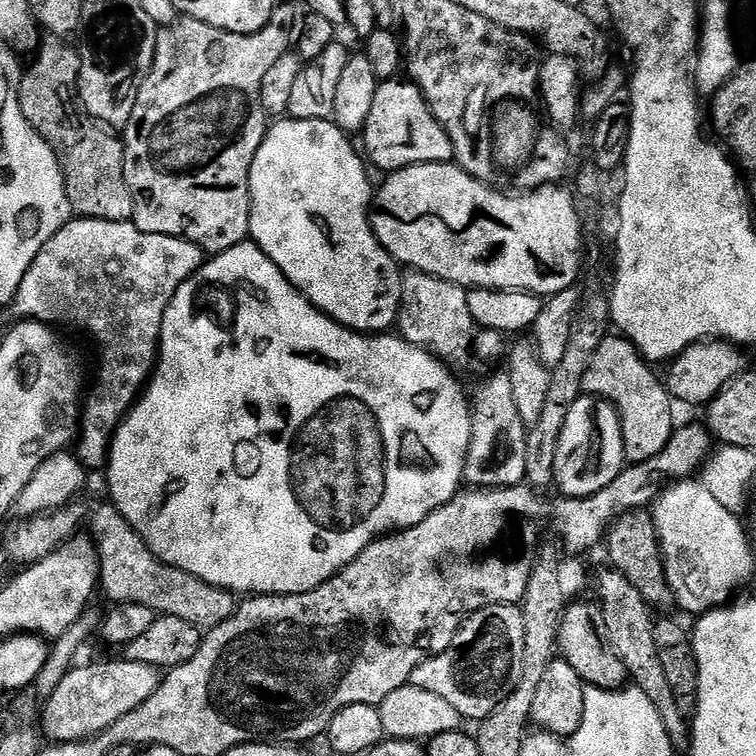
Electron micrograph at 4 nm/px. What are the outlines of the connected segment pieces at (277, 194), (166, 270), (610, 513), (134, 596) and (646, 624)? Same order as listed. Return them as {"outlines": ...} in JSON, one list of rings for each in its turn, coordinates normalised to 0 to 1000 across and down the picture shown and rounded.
{"outlines":[[[[370,156],[356,168],[352,183],[341,198],[341,204],[333,216],[331,225],[331,246],[328,255],[333,259],[333,287],[331,288],[331,312],[344,329],[378,362],[378,368],[388,376],[417,407],[426,410],[438,423],[444,423],[452,431],[458,431],[470,439],[483,442],[508,442],[525,433],[529,421],[529,401],[532,399],[532,364],[530,351],[500,320],[500,315],[492,307],[489,276],[495,263],[495,250],[487,239],[484,212],[480,205],[464,190],[462,181],[439,159],[388,159]]],[[[97,288],[66,315],[66,320],[61,320],[61,325],[56,325],[56,331],[50,331],[50,341],[45,341],[40,357],[34,357],[34,368],[29,368],[29,378],[24,378],[13,413],[26,423],[50,423],[65,431],[97,429],[127,454],[127,466],[132,470],[132,488],[127,492],[127,504],[123,508],[120,504],[115,515],[103,562],[103,581],[98,587],[99,602],[112,620],[139,618],[153,565],[201,501],[206,472],[212,468],[214,421],[230,389],[235,389],[238,380],[271,348],[270,329],[238,312],[193,310],[168,291],[140,294]]],[[[930,560],[896,565],[873,601],[865,601],[865,606],[848,614],[831,614],[817,627],[817,632],[812,632],[807,643],[791,648],[791,653],[741,659],[730,672],[731,701],[741,708],[742,717],[747,720],[745,724],[753,731],[772,733],[767,730],[778,730],[792,720],[795,724],[806,697],[819,683],[837,677],[840,672],[856,673],[866,668],[874,651],[890,638],[919,631],[943,593],[944,578]]],[[[139,664],[123,675],[119,704],[132,729],[131,776],[148,792],[149,800],[198,802],[204,811],[241,817],[241,823],[251,823],[251,828],[266,833],[283,832],[312,811],[315,794],[308,784],[267,770],[267,765],[257,765],[257,759],[246,759],[246,754],[214,746],[147,665]]],[[[803,754],[794,762],[794,790],[791,798],[804,835],[804,847],[812,854],[815,864],[823,870],[828,881],[835,903],[845,910],[860,929],[865,929],[865,939],[876,950],[876,960],[881,960],[881,971],[886,976],[890,989],[896,996],[905,997],[913,989],[913,952],[911,948],[897,939],[892,923],[892,913],[886,913],[886,901],[881,897],[881,886],[876,886],[876,876],[870,870],[870,858],[865,856],[865,815],[861,815],[860,802],[833,775],[833,770],[821,757]]]]}

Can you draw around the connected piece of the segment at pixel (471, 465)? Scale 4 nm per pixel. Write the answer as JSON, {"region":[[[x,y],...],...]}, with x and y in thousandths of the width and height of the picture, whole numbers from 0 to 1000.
{"region":[[[669,489],[651,492],[630,513],[624,534],[624,578],[619,591],[619,604],[614,612],[615,642],[624,646],[685,646],[697,636],[696,627],[696,585],[700,562],[690,558],[685,548],[680,520],[675,507],[675,495]]]}

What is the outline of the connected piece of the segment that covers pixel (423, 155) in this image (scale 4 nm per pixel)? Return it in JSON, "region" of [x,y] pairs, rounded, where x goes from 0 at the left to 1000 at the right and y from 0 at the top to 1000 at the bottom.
{"region":[[[534,103],[499,110],[495,138],[489,140],[479,184],[480,200],[491,221],[503,222],[512,230],[549,217],[585,217],[599,210],[598,189],[590,172],[571,153],[554,116]]]}

